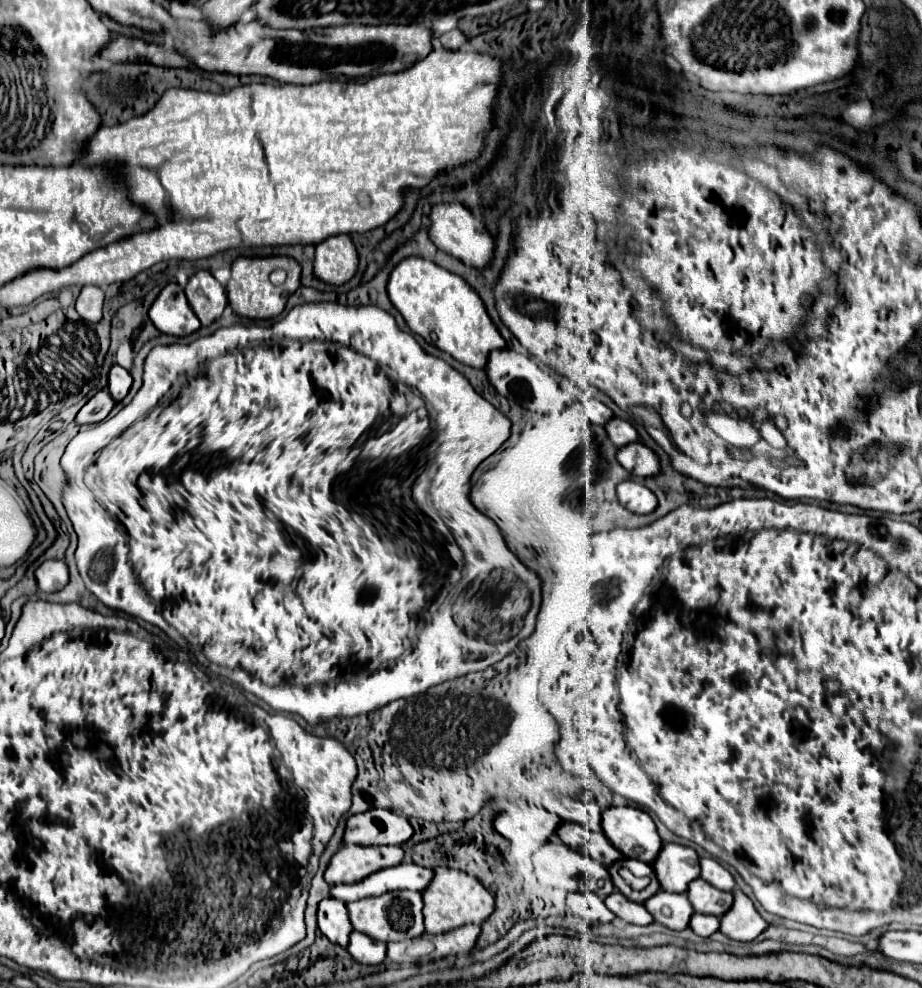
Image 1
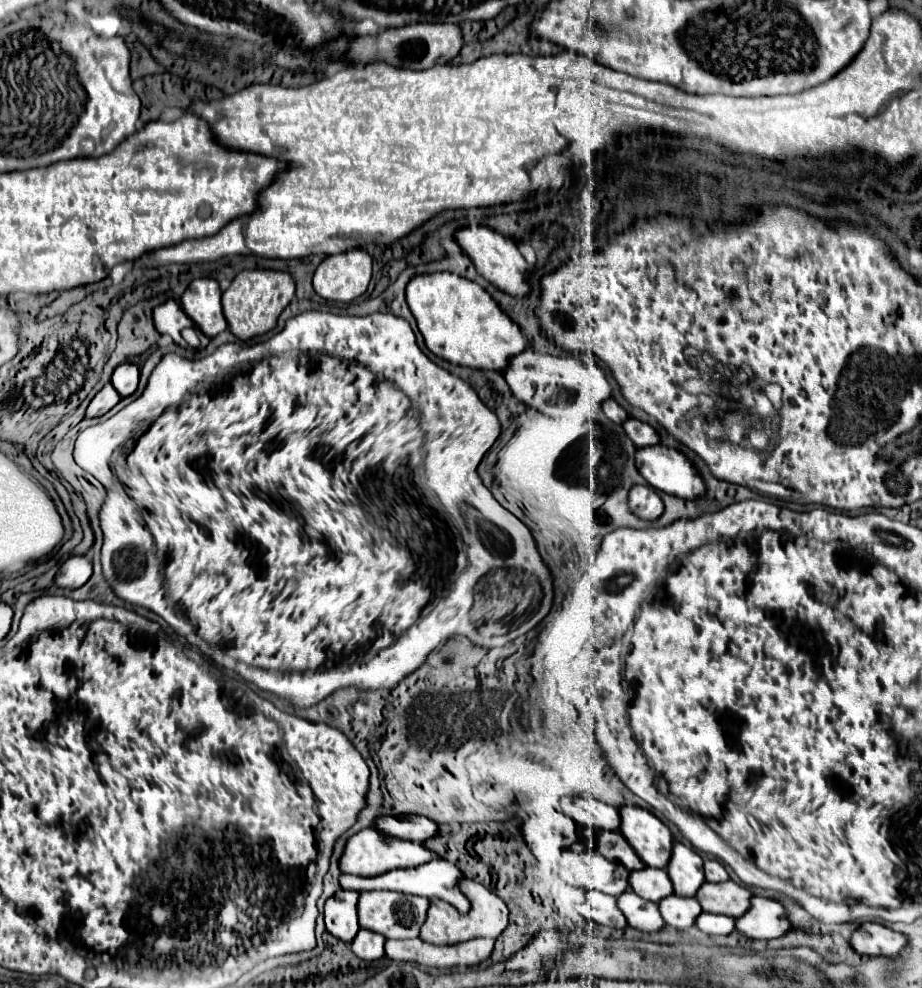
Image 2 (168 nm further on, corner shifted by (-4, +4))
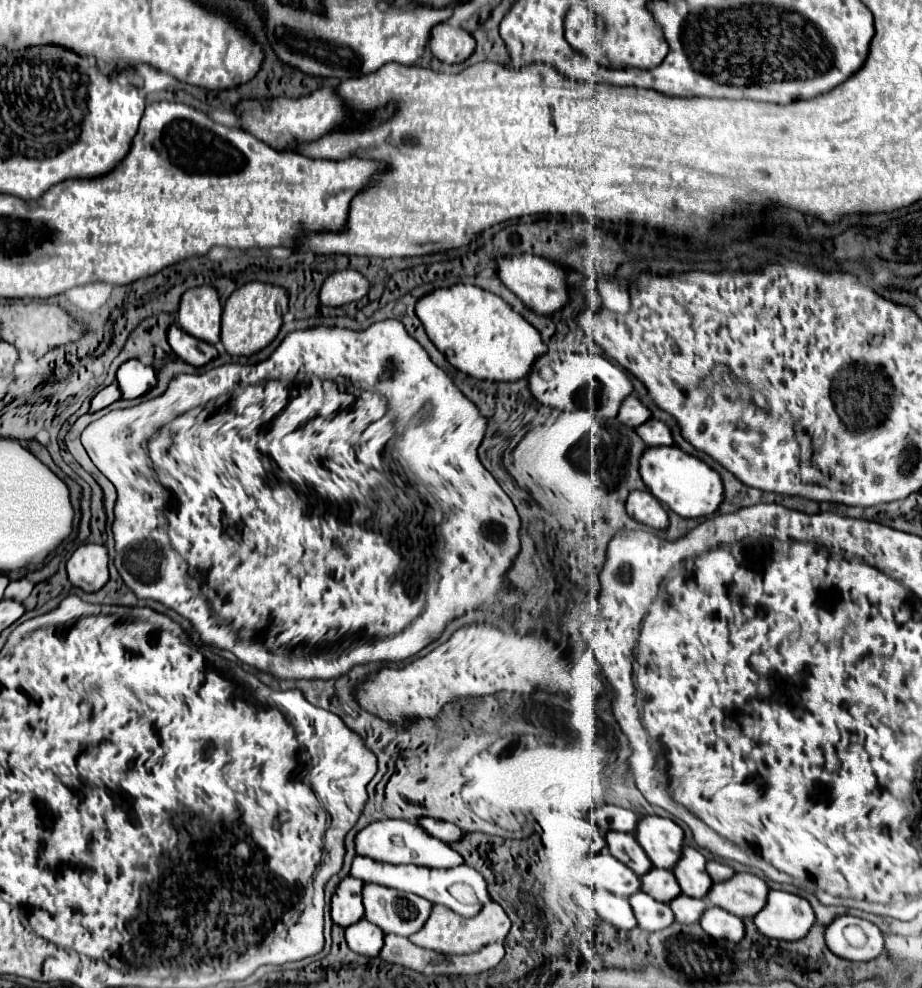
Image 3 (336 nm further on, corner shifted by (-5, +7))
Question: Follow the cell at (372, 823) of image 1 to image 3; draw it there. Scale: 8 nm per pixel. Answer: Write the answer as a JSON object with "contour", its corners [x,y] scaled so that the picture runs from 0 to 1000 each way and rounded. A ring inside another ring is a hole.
{"contour":[[[456,827],[451,831],[462,843],[471,845],[473,849],[482,851],[482,853],[488,853],[488,851],[495,851],[501,847],[501,839],[490,835],[490,833],[484,833],[484,831],[477,831],[477,829],[469,829],[469,827]]]}

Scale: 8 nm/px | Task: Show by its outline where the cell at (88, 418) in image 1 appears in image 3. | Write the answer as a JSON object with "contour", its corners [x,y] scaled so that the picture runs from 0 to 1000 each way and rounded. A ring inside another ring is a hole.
{"contour":[[[121,388],[121,390],[113,392],[113,394],[100,404],[98,416],[108,416],[108,414],[117,412],[119,408],[124,408],[124,406],[128,406],[128,404],[130,404],[130,394],[128,394],[126,388]]]}

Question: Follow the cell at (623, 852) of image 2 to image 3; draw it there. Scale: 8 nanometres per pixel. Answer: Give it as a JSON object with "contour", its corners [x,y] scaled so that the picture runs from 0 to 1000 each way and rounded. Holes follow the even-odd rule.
{"contour":[[[659,841],[657,845],[657,855],[659,861],[675,871],[677,876],[681,876],[690,886],[698,886],[705,882],[707,873],[703,869],[703,865],[698,863],[698,859],[692,855],[688,843],[672,843],[672,841]]]}

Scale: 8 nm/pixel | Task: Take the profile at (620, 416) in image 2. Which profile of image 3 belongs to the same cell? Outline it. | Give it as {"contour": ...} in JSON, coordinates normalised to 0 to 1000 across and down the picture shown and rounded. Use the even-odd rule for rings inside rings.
{"contour":[[[683,400],[683,402],[679,402],[679,404],[675,406],[668,424],[675,426],[677,430],[692,432],[692,430],[696,430],[698,426],[705,424],[705,416],[703,416],[688,400]]]}

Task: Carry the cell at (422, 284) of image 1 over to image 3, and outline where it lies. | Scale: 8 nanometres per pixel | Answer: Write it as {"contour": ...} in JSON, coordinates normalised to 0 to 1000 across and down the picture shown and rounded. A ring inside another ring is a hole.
{"contour":[[[495,286],[471,293],[453,303],[451,319],[458,325],[466,345],[475,351],[475,355],[479,355],[486,367],[518,384],[566,384],[575,376],[579,361],[592,357],[592,347],[586,337],[566,319],[562,319],[540,299],[516,288]]]}

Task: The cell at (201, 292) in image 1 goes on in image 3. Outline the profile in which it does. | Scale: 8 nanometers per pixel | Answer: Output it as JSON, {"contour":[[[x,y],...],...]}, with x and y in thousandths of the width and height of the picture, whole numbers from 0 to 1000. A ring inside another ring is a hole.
{"contour":[[[230,288],[208,290],[197,299],[193,313],[193,329],[197,335],[234,349],[239,345],[241,309]]]}

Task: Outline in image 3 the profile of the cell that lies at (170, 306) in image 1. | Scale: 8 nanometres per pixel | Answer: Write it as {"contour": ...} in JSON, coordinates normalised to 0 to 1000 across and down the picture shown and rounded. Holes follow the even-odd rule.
{"contour":[[[187,327],[182,331],[182,347],[187,351],[187,355],[202,367],[210,369],[210,371],[217,371],[221,367],[226,367],[228,363],[232,363],[236,359],[234,351],[223,347],[223,345],[217,345],[213,341],[206,341],[202,335],[197,335],[191,327]]]}

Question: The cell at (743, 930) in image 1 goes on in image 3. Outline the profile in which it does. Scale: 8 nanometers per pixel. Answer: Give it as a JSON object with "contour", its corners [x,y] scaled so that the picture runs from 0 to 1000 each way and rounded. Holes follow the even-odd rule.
{"contour":[[[835,902],[833,912],[818,928],[820,940],[837,950],[870,950],[883,936],[883,922],[872,908],[852,902]]]}

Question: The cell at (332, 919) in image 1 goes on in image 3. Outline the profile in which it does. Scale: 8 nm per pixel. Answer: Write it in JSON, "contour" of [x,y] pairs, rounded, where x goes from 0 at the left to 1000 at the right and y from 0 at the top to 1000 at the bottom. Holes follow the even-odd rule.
{"contour":[[[375,888],[360,908],[360,932],[369,938],[380,938],[395,928],[393,892]]]}

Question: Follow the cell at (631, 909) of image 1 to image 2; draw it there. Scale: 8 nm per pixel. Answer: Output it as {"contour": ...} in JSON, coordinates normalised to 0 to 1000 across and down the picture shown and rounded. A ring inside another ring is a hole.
{"contour":[[[687,901],[674,905],[669,909],[669,917],[676,921],[682,937],[695,943],[713,943],[721,937],[721,931],[717,931],[713,915],[693,909]]]}

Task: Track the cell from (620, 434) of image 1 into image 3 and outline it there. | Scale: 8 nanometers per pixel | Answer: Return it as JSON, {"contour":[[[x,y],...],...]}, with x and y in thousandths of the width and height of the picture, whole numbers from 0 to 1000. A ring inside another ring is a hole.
{"contour":[[[703,424],[701,428],[696,428],[694,432],[690,432],[692,442],[696,442],[696,446],[703,452],[714,452],[714,450],[731,450],[727,434],[711,424]]]}

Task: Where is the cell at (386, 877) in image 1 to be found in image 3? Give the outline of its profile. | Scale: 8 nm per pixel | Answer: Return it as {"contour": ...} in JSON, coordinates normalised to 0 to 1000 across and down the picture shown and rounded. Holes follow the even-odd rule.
{"contour":[[[384,867],[380,886],[395,892],[395,894],[427,898],[432,902],[447,902],[449,906],[462,908],[466,914],[479,914],[479,916],[488,918],[492,924],[497,924],[501,928],[514,928],[518,924],[518,920],[523,920],[523,916],[527,912],[531,912],[525,888],[516,880],[512,880],[508,876],[497,876],[497,878],[488,878],[488,880],[464,880],[464,878],[453,878],[453,876],[410,876],[410,871],[401,871],[399,867],[397,869],[395,867]],[[497,894],[508,896],[510,900],[514,900],[516,908],[505,908],[501,912],[490,908],[488,900],[492,896],[497,896]]]}

